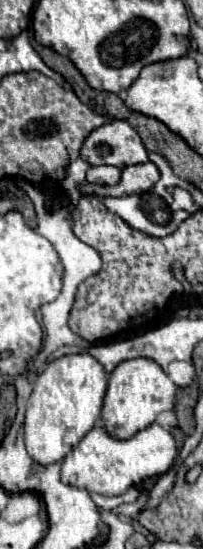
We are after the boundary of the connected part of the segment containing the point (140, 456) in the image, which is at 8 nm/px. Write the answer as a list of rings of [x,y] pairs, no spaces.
[[[159,423],[135,433],[131,439],[113,439],[103,427],[93,427],[81,443],[63,459],[61,481],[77,489],[87,489],[89,493],[101,495],[121,495],[131,485],[137,485],[145,477],[161,475],[169,471],[177,455],[173,435]]]

